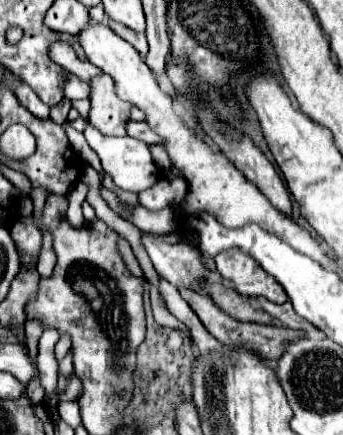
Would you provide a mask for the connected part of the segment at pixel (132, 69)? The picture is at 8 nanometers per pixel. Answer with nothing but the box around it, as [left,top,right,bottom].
[79,22,327,262]

